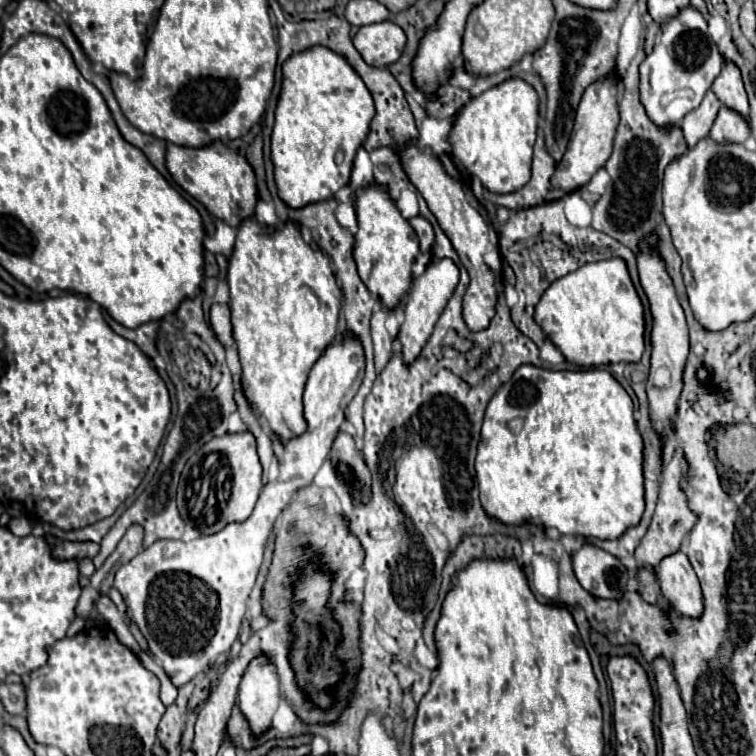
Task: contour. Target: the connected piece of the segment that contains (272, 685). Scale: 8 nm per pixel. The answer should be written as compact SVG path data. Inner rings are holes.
M254 659L240 683L238 707L250 725L252 735L258 739L272 727L272 715L280 703L280 687L276 667L266 659Z

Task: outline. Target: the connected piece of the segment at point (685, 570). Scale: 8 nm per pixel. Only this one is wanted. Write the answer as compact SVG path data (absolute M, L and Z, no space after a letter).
M682 551L662 559L656 569L656 577L662 595L670 601L674 611L692 619L702 615L702 589L688 557Z

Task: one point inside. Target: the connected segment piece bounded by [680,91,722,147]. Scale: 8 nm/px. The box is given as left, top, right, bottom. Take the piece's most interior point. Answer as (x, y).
(696, 125)

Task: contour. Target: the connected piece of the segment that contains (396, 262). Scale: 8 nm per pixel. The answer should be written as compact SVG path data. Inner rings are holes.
M372 185L356 193L356 215L358 215L358 233L354 257L358 263L358 273L364 285L378 297L384 309L392 311L406 297L412 283L412 265L420 253L418 235L410 223L400 215L394 201L388 195L388 189L382 185Z

